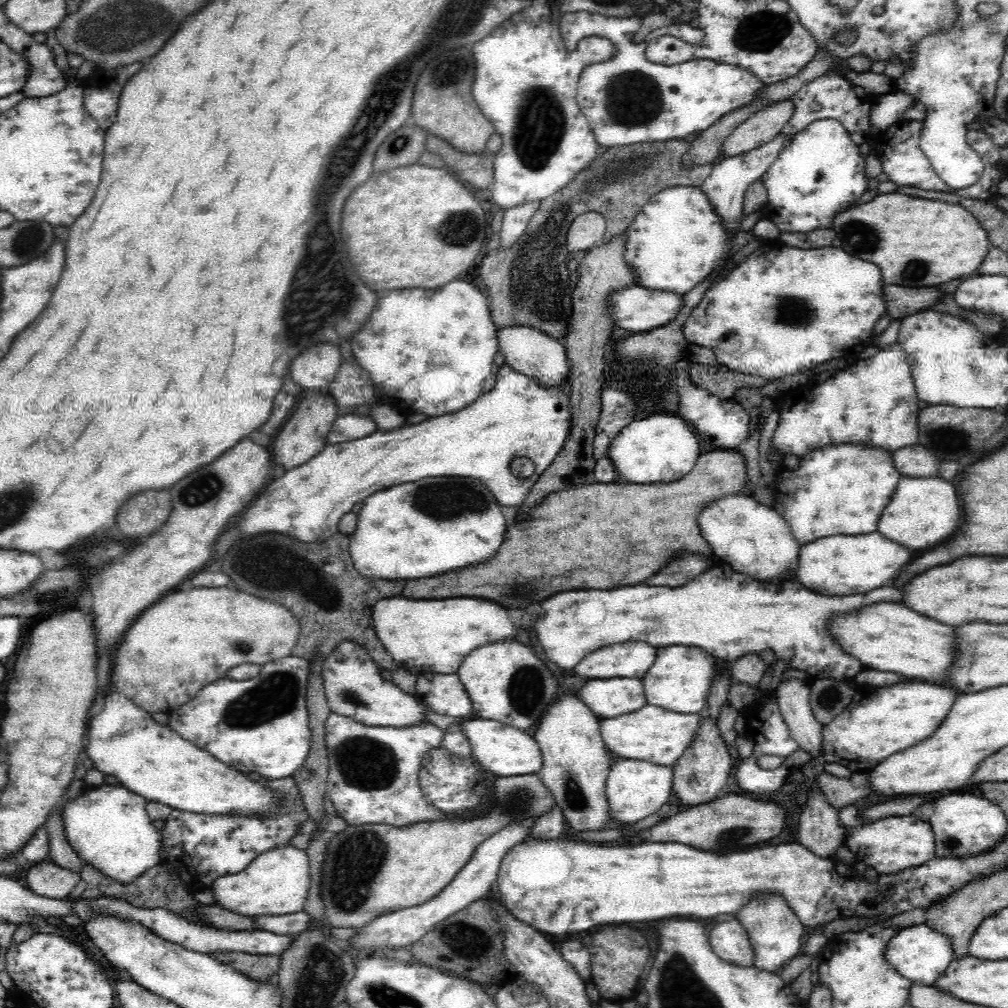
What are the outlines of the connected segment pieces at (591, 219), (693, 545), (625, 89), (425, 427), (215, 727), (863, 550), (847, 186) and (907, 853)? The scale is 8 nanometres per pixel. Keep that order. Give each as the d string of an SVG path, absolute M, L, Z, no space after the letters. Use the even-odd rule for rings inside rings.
M586 212L570 224L570 230L566 236L566 250L572 256L584 250L592 250L606 240L606 230L608 230L608 224L602 214Z
M716 450L710 454L700 454L698 466L690 470L690 474L672 484L588 484L572 490L554 492L544 502L530 512L530 522L514 524L506 534L500 550L484 560L484 564L472 564L464 570L456 570L436 578L410 580L404 586L406 598L486 598L498 602L504 610L524 610L528 606L540 604L556 592L564 590L614 590L614 586L634 586L644 582L670 558L670 550L702 550L702 554L712 554L706 542L702 542L702 534L698 534L698 526L694 524L694 510L702 506L702 502L710 502L710 498L718 498L718 494L742 494L742 484L746 482L746 462L738 450Z
M562 12L560 30L570 52L578 50L578 44L586 38L608 38L614 46L614 56L610 60L588 64L580 72L576 102L580 104L582 114L588 118L590 128L596 136L596 142L606 148L632 146L646 142L670 142L684 140L688 134L704 132L714 122L722 120L726 114L744 108L768 108L774 102L766 100L766 88L754 72L736 68L734 64L718 64L718 60L686 60L676 66L664 66L648 62L644 50L650 40L660 36L674 36L690 44L700 44L706 34L700 28L690 24L672 24L660 30L654 30L644 40L636 40L642 20L632 18L604 18L602 14L592 12Z
M504 364L498 372L498 382L494 390L482 394L478 400L474 400L464 410L458 410L454 414L446 414L440 418L430 418L420 424L412 424L406 428L398 428L392 432L378 430L376 434L352 442L340 442L340 444L328 444L318 456L310 458L306 464L296 466L288 472L284 472L282 478L274 480L264 494L246 510L244 520L240 524L242 536L254 536L254 534L280 534L288 540L300 542L300 544L320 544L326 542L330 536L340 532L340 524L346 516L354 514L358 510L358 504L362 504L368 496L374 492L386 490L394 484L404 482L416 482L420 478L430 476L474 476L484 482L484 486L494 494L496 502L504 506L522 506L528 498L532 486L538 482L542 472L552 464L552 460L562 450L568 432L570 432L570 380L566 390L562 394L546 394L542 386L534 386L534 378L522 376L514 372L508 364ZM516 456L526 456L536 464L536 472L530 478L516 478L510 476L510 462Z
M286 656L264 664L252 680L218 680L204 686L194 700L170 714L170 728L186 742L206 750L240 772L258 772L264 780L284 780L306 762L312 750L308 714L310 662Z
M860 534L854 538L834 536L834 538L820 538L806 546L800 546L798 552L798 566L796 566L796 580L800 586L822 594L822 596L858 596L870 592L874 588L882 588L888 584L896 572L910 560L910 550L904 546L894 546L894 542L886 542L882 534Z
M834 118L812 122L802 132L792 136L792 142L786 144L786 148L780 152L774 164L760 178L768 192L764 218L772 220L780 228L780 234L810 234L812 230L826 230L826 228L832 230L834 218L844 212L842 208L850 206L848 204L850 200L854 200L856 196L868 190L868 178L866 178L864 166L866 164L864 164L864 158L860 156L858 144L852 140L850 132L842 122Z
M844 806L840 810L840 822L848 832L848 848L864 860L864 864L870 864L880 874L896 874L906 868L914 868L920 864L926 864L930 858L934 858L934 834L930 830L928 822L920 822L914 816L902 816L902 818L888 818L876 824L860 824L862 814L852 806ZM880 824L886 824L886 828Z

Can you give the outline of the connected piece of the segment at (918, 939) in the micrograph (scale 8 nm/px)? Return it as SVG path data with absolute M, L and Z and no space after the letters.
M918 924L918 926L910 926L910 930L902 930L898 932L890 944L888 944L888 960L890 964L906 978L912 980L912 984L932 984L948 966L950 962L956 958L956 950L952 944L952 938L944 932L938 932L934 928L930 928L928 924Z

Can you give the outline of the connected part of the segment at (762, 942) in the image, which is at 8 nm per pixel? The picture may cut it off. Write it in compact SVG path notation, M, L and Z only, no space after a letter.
M760 896L750 900L750 904L744 908L738 908L740 912L734 912L740 920L740 926L748 932L750 944L754 946L754 958L756 958L756 968L766 970L766 972L782 972L784 964L788 964L792 958L798 956L800 946L802 946L802 936L804 936L804 924L798 920L798 916L788 908L786 900L780 896Z

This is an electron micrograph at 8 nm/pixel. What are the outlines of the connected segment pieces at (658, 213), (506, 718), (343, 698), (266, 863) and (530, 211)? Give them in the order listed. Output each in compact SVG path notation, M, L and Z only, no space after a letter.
M674 186L662 192L656 192L636 214L634 224L628 226L628 248L626 260L638 268L642 274L642 288L658 292L674 292L686 296L698 288L698 282L704 280L712 270L718 272L728 262L728 250L736 238L736 232L730 232L724 224L724 218L716 212L706 192L698 186Z
M514 638L496 640L474 648L462 662L456 672L470 694L472 710L478 718L504 722L518 730L536 728L542 712L558 696L560 680L548 670L548 666L524 644L518 644Z
M352 642L338 644L326 656L326 662L322 666L322 680L324 680L324 694L326 694L326 704L330 712L352 718L370 728L386 726L386 728L402 730L402 728L428 724L428 720L424 720L424 714L426 714L424 702L418 696L406 694L394 682L384 680L380 676L382 670L378 670L378 666L368 656L370 654L364 648Z
M284 846L262 854L254 858L246 870L214 880L214 886L210 888L210 902L244 918L276 918L302 912L314 882L310 874L310 858L306 854L308 852L294 846Z
M524 202L518 208L508 208L504 212L504 220L502 220L502 232L500 232L500 242L504 244L514 244L524 230L528 228L528 222L532 220L532 216L538 212L540 202Z

